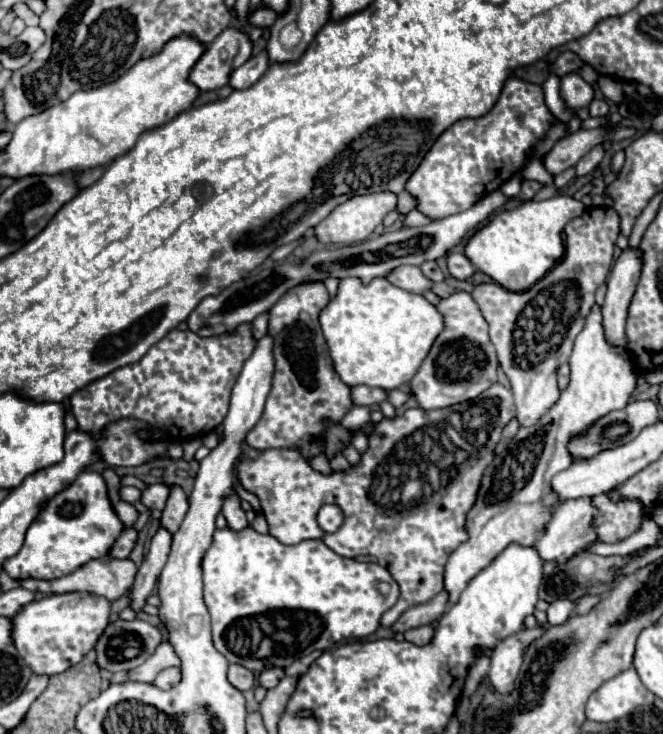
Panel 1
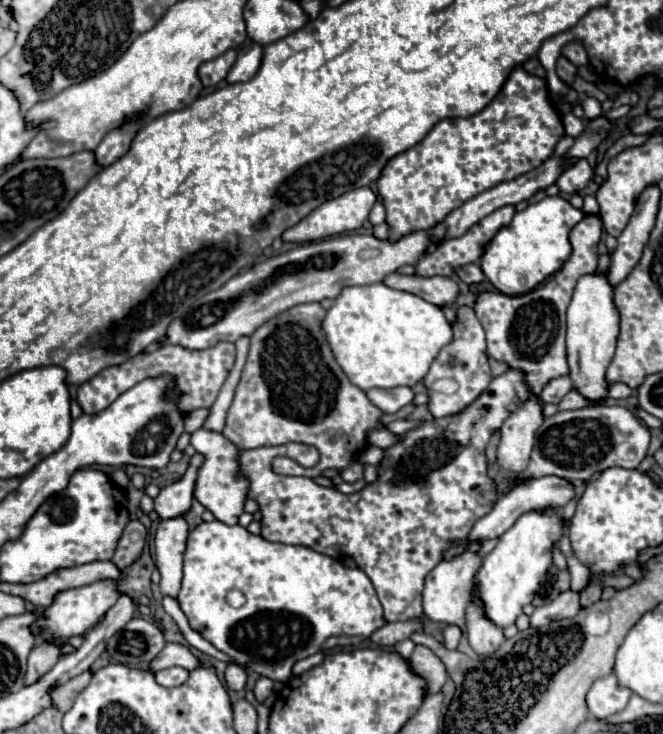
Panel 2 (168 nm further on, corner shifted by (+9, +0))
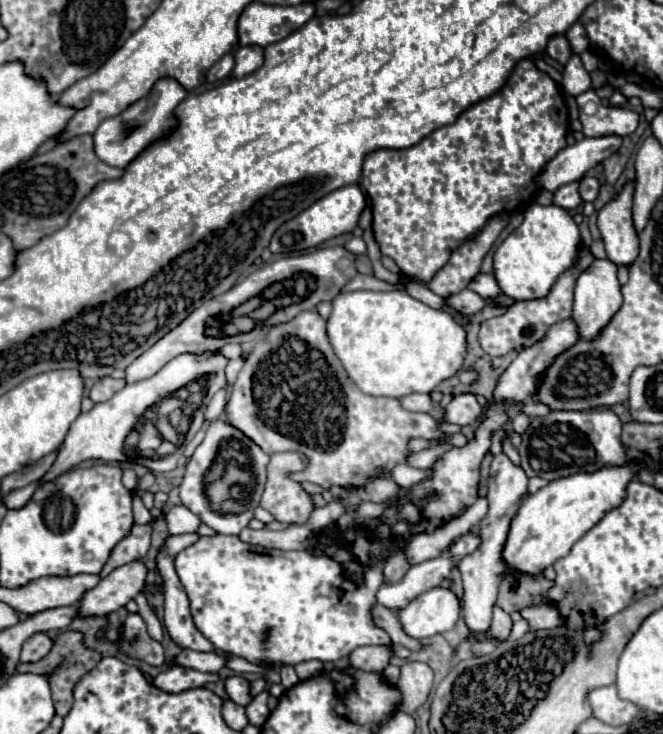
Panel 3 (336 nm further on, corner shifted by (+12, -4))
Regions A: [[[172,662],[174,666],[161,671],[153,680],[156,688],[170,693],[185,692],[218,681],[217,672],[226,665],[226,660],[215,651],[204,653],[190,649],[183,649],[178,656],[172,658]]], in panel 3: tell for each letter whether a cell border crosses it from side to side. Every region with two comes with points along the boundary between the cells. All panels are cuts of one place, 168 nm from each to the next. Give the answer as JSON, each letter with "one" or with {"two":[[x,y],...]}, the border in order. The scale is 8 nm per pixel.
{"A":{"two":[[175,665],[182,665],[202,672],[216,673]]}}

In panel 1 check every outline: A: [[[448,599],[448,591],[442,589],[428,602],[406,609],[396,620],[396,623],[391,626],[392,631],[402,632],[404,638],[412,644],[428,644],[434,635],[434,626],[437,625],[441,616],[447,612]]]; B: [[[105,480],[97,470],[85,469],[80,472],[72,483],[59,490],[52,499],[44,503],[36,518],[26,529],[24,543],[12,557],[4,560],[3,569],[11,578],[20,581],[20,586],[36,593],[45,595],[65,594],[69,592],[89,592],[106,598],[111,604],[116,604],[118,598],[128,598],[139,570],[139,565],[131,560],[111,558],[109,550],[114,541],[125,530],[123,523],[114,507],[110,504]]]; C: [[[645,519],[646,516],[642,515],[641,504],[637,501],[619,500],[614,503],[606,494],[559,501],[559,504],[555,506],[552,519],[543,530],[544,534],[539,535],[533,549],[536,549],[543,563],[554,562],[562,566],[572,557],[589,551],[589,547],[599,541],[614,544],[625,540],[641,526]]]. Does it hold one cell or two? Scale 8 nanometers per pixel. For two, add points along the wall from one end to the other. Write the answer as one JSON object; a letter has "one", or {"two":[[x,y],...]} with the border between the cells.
{"A":{"two":[[433,626],[428,622],[410,627],[402,632]]},"B":{"two":[[108,555],[87,561],[78,569],[61,577],[53,579],[27,577],[20,581]]},"C":{"two":[[593,497],[592,503],[598,511],[593,520],[598,541]]}}

